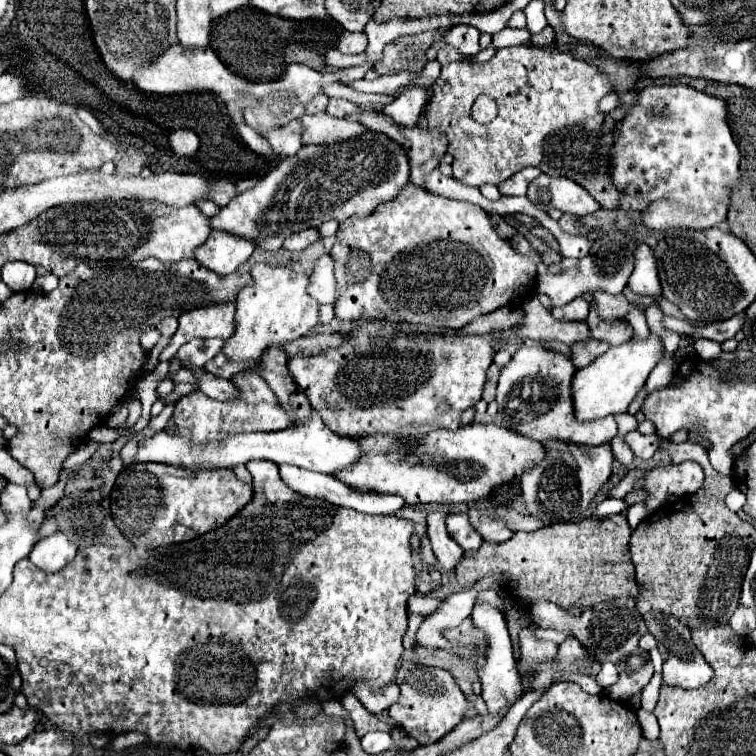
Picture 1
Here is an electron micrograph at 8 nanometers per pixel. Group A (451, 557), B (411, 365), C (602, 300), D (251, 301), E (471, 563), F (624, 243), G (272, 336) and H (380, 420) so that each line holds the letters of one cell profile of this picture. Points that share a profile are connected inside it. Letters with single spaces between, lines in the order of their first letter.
A
B H
C
D G
E
F

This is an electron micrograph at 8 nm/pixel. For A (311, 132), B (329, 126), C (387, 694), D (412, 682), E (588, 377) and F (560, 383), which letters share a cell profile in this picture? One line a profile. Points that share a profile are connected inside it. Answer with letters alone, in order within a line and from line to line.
A B
C
D
E
F

